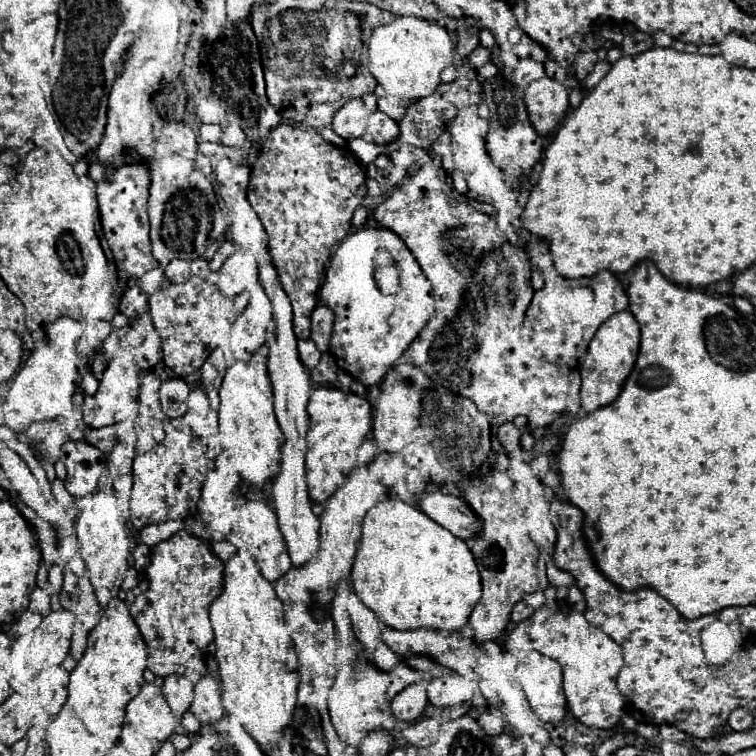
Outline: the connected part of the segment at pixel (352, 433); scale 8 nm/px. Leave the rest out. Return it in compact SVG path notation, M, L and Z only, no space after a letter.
M316 387L310 391L308 401L308 451L306 451L306 479L310 499L324 503L338 485L344 483L346 475L356 467L356 451L368 431L368 401L350 391L338 391L332 387Z

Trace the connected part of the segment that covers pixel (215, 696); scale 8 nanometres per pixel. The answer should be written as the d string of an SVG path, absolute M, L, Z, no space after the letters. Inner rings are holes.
M202 673L202 677L196 679L196 689L194 689L194 697L190 703L190 711L203 724L219 720L224 713L221 693L220 682L210 673Z

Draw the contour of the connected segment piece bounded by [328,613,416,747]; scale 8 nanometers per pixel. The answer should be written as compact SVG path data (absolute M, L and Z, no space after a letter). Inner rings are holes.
M332 613L332 625L336 633L336 665L334 665L334 685L330 689L328 707L332 723L340 739L348 745L358 747L362 739L372 731L390 731L394 725L394 713L390 711L392 697L408 683L416 681L416 671L404 663L398 663L392 671L382 673L372 663L360 643L354 639L348 613Z

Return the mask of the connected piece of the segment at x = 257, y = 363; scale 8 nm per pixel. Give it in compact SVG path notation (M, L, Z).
M256 351L246 359L234 361L220 387L220 443L234 469L248 483L270 481L278 471L278 447L282 443L280 427L272 413L272 383L266 371L266 359Z

